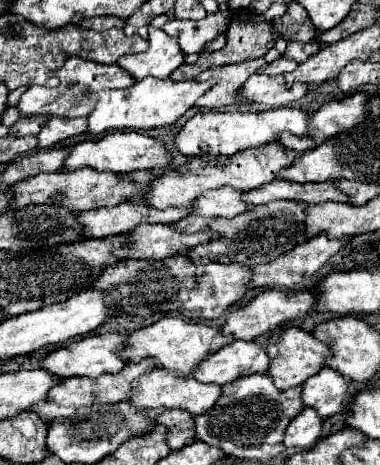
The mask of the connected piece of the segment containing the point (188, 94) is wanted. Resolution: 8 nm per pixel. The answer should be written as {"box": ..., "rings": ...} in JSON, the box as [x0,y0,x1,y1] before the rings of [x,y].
{"box":[89,78,217,134],"rings":[[[143,78],[135,86],[125,90],[109,90],[99,94],[99,102],[95,110],[89,114],[89,132],[101,134],[109,130],[147,130],[147,128],[161,128],[175,124],[189,108],[195,106],[199,96],[211,90],[217,80],[209,82],[175,82],[175,80],[159,80],[159,78]]]}

